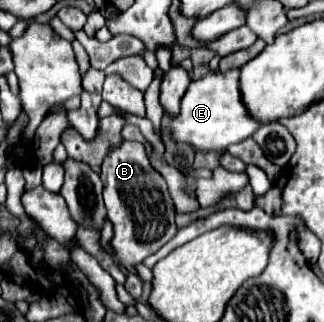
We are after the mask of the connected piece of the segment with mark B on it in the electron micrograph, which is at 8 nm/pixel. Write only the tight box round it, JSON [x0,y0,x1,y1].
[101,140,175,272]

